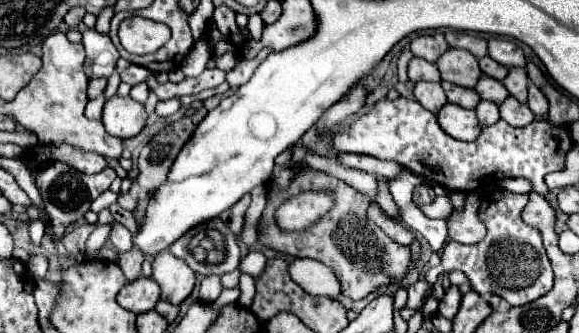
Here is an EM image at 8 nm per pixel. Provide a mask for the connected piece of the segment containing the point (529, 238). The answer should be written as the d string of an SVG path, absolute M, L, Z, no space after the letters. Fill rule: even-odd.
M489 193L479 207L479 219L487 227L487 235L475 245L463 245L457 241L449 241L443 247L441 263L431 268L425 281L433 287L438 275L459 269L467 275L471 289L479 295L499 295L509 305L525 305L543 297L553 287L553 269L543 247L541 235L537 229L529 227L521 219L521 211L527 205L527 195L513 193ZM529 247L535 255L529 255Z

